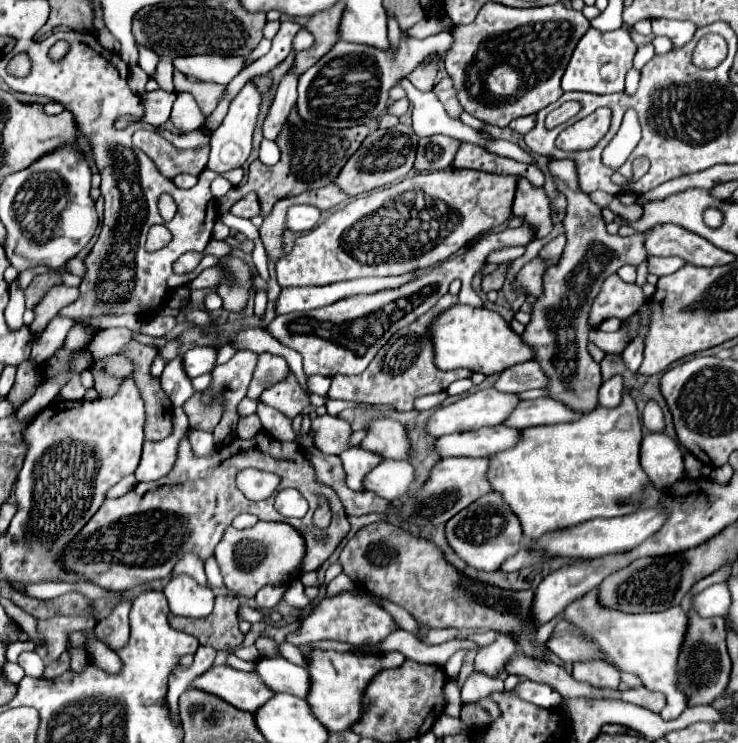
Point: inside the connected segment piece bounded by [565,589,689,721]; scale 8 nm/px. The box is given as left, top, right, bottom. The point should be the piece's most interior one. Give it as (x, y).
(649, 644)

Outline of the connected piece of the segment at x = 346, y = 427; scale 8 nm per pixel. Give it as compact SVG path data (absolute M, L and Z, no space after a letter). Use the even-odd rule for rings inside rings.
M321 415L311 421L311 429L315 431L315 445L319 451L327 455L339 455L347 449L351 449L351 435L353 429L347 421L331 415Z

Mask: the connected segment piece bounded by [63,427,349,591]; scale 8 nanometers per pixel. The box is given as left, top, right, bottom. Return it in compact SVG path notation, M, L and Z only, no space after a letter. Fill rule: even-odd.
M189 427L187 435L177 447L177 459L173 469L167 477L157 481L157 485L151 485L151 489L141 493L141 497L137 499L133 499L133 491L117 499L105 499L95 517L87 523L87 527L83 527L83 533L75 537L71 549L67 549L63 565L109 591L129 591L139 585L147 585L155 579L169 577L175 563L187 553L195 553L201 561L207 561L213 555L217 543L221 541L225 529L231 527L231 521L241 513L253 513L263 521L283 521L299 529L307 541L303 573L319 569L323 561L335 551L339 541L347 535L349 521L343 513L343 505L337 493L329 485L317 481L315 467L303 455L299 443L271 441L269 435L261 433L259 437L257 433L251 441L235 437L227 445L217 445L211 455L197 457L189 443L191 431L193 429ZM243 467L257 467L279 475L279 489L265 501L249 501L235 485L235 475ZM285 487L297 489L309 501L309 511L305 517L291 519L275 511L275 495ZM319 493L329 499L333 511L333 521L327 529L317 529L311 525Z

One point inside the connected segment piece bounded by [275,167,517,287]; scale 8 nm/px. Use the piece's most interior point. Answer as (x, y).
(391, 232)

